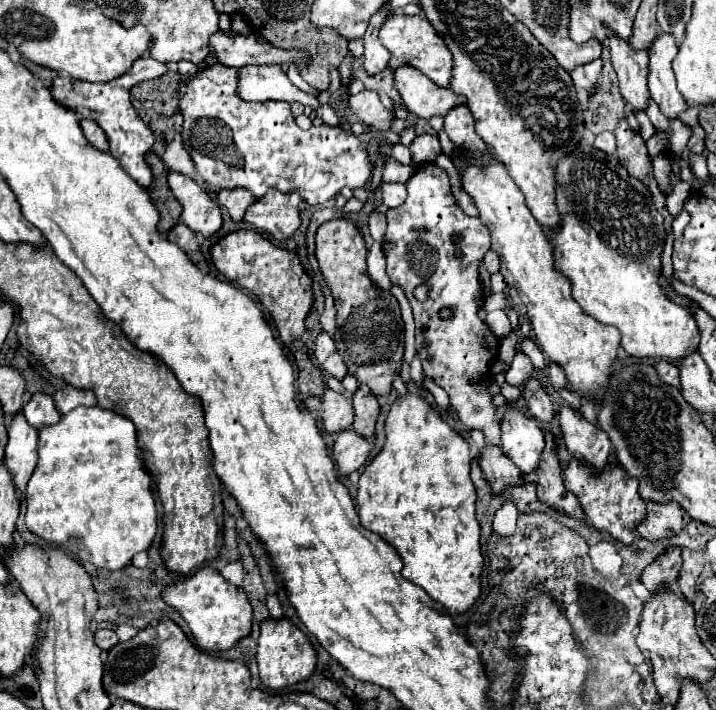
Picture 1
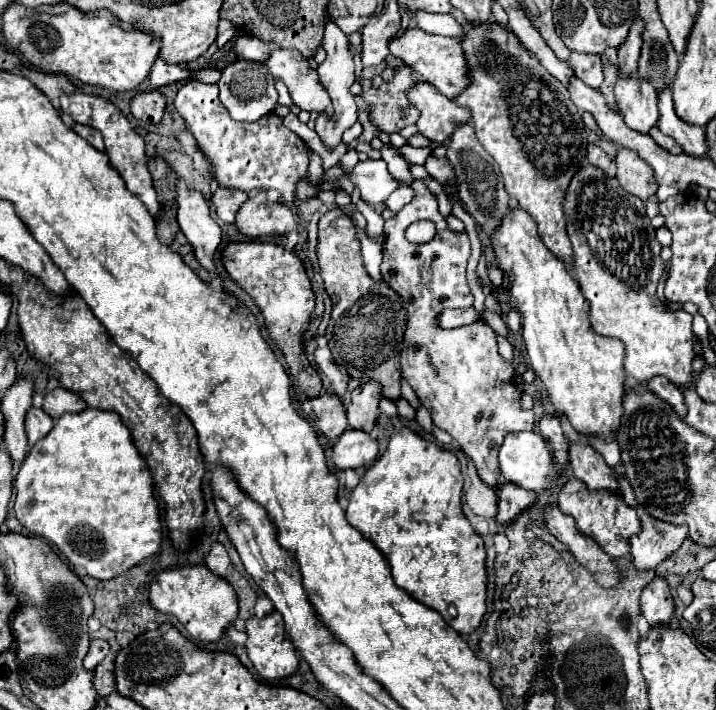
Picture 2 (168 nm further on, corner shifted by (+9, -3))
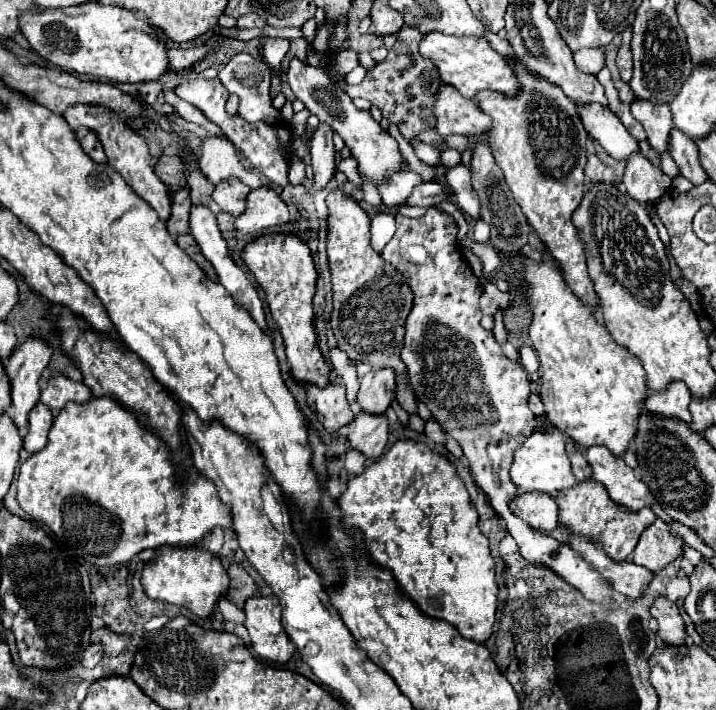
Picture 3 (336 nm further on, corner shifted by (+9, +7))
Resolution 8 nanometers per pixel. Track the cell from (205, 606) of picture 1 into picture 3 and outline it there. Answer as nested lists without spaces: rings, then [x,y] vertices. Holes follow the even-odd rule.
[[[158,548],[156,558],[146,562],[142,572],[142,586],[148,598],[170,602],[188,608],[200,618],[212,616],[216,604],[226,598],[226,588],[230,588],[230,578],[218,556],[198,550],[198,548]]]

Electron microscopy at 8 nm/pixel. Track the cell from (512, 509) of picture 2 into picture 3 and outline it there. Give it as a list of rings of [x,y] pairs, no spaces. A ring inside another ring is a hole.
[[[524,492],[510,500],[510,510],[542,532],[552,532],[558,526],[558,506],[550,494]]]

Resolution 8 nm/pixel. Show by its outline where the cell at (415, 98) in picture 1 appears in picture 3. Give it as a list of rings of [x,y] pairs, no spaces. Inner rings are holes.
[[[446,84],[438,88],[438,98],[434,98],[434,116],[436,130],[444,138],[450,134],[482,136],[490,128],[490,118],[480,112],[476,102]]]

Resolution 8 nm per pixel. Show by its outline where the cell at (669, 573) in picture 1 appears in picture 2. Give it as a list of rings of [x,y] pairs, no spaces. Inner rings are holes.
[[[662,578],[648,584],[646,592],[642,592],[640,606],[642,606],[642,616],[648,620],[652,628],[668,626],[672,622],[672,612],[674,612],[674,600],[670,596],[668,582]]]

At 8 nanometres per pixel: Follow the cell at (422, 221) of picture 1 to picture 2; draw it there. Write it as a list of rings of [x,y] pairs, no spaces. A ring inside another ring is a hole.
[[[414,180],[412,184],[416,198],[414,204],[408,204],[398,212],[392,220],[386,220],[384,232],[384,260],[380,264],[380,272],[384,282],[394,288],[400,298],[402,306],[408,312],[408,326],[404,332],[404,344],[402,344],[402,376],[412,386],[416,396],[420,398],[422,406],[432,414],[432,420],[438,428],[446,430],[464,450],[464,454],[474,462],[478,476],[486,486],[496,490],[500,486],[500,466],[498,466],[498,450],[502,446],[502,440],[508,432],[522,432],[522,430],[534,430],[534,412],[524,412],[520,406],[522,390],[518,390],[514,382],[514,368],[502,356],[498,354],[496,346],[496,334],[490,326],[484,322],[474,322],[464,328],[444,330],[438,324],[438,314],[446,308],[470,308],[474,304],[474,296],[470,292],[468,280],[466,280],[466,262],[470,256],[470,242],[464,232],[454,232],[448,228],[446,218],[438,212],[436,196],[426,188],[424,182]],[[416,220],[430,220],[436,224],[436,234],[426,244],[414,244],[408,242],[404,232],[406,228]]]

